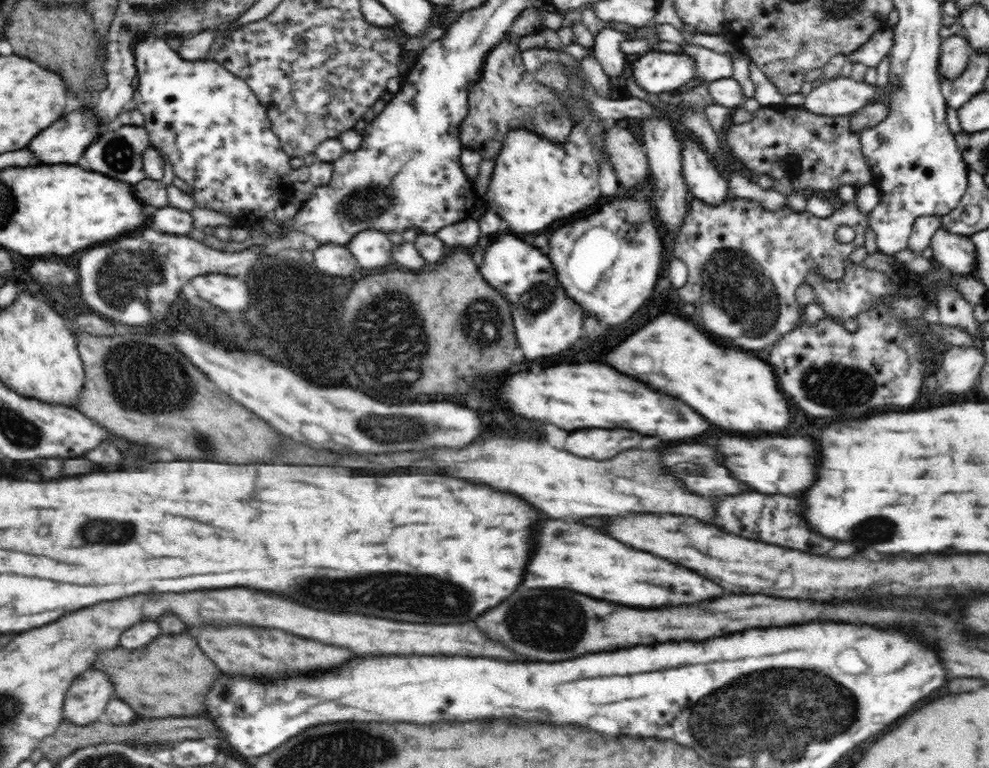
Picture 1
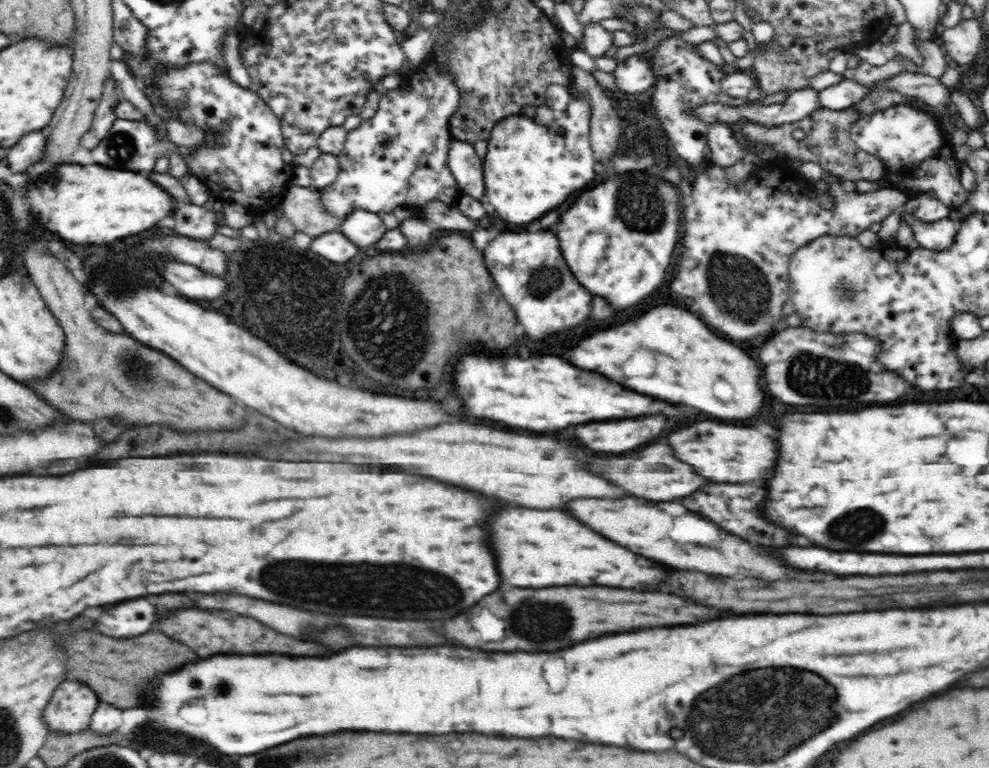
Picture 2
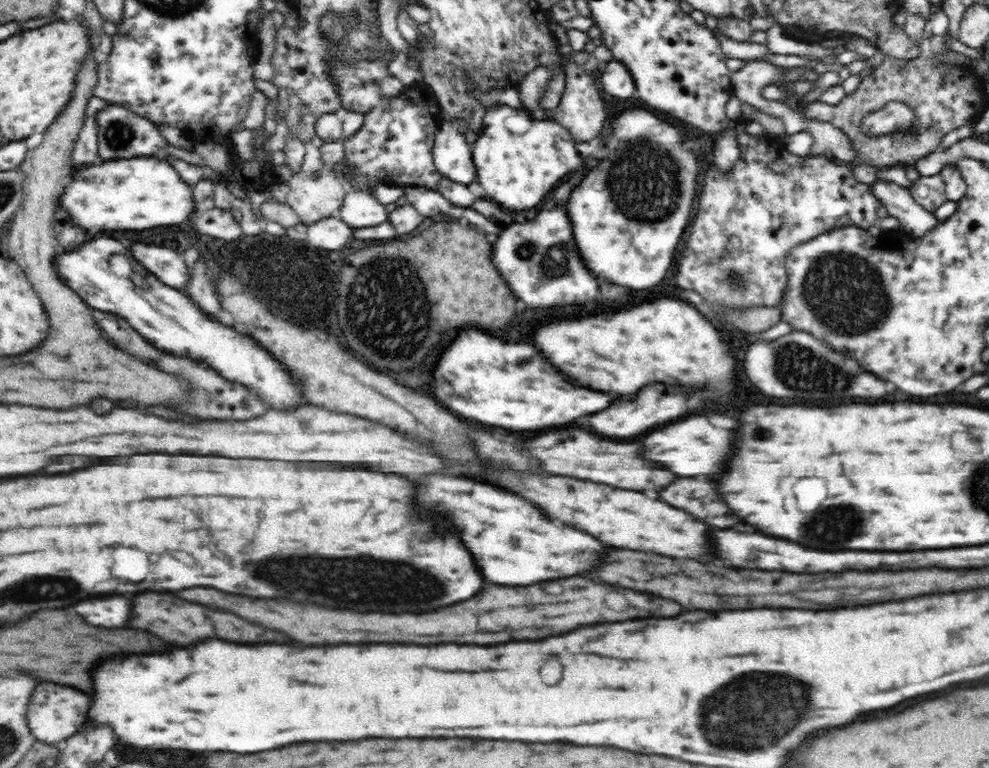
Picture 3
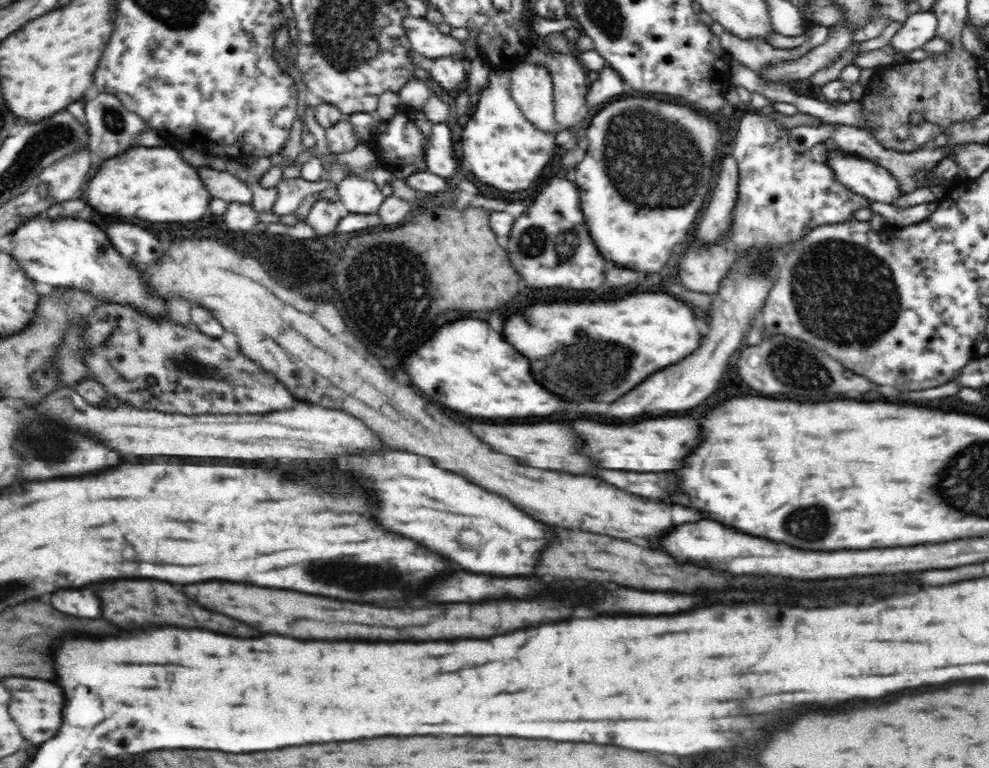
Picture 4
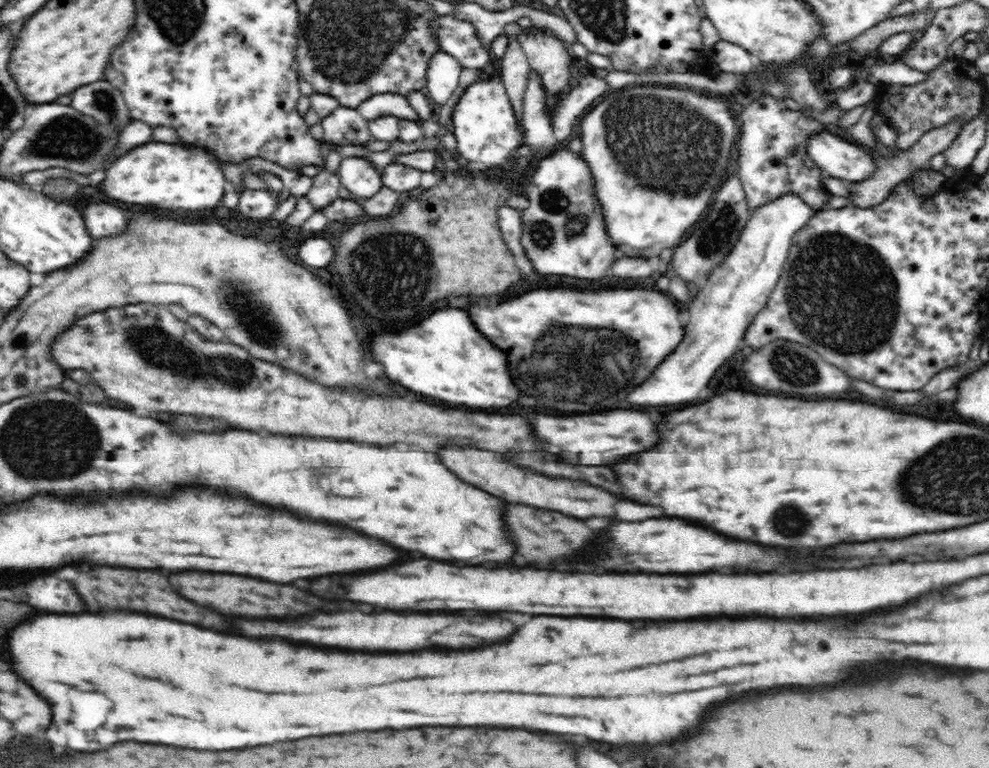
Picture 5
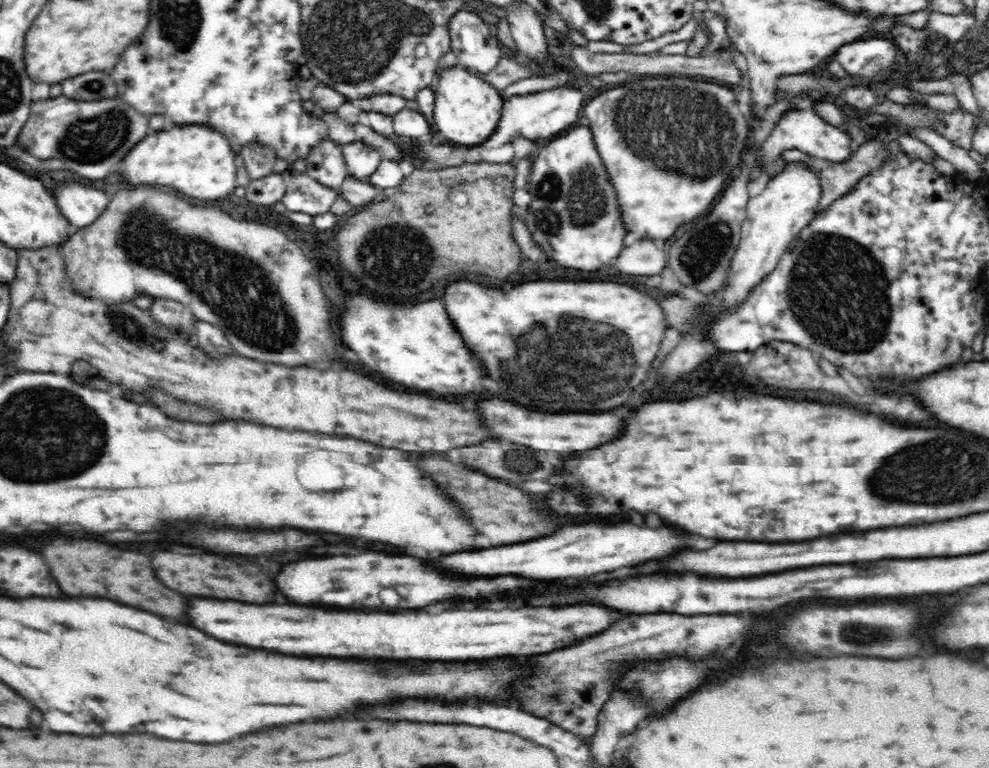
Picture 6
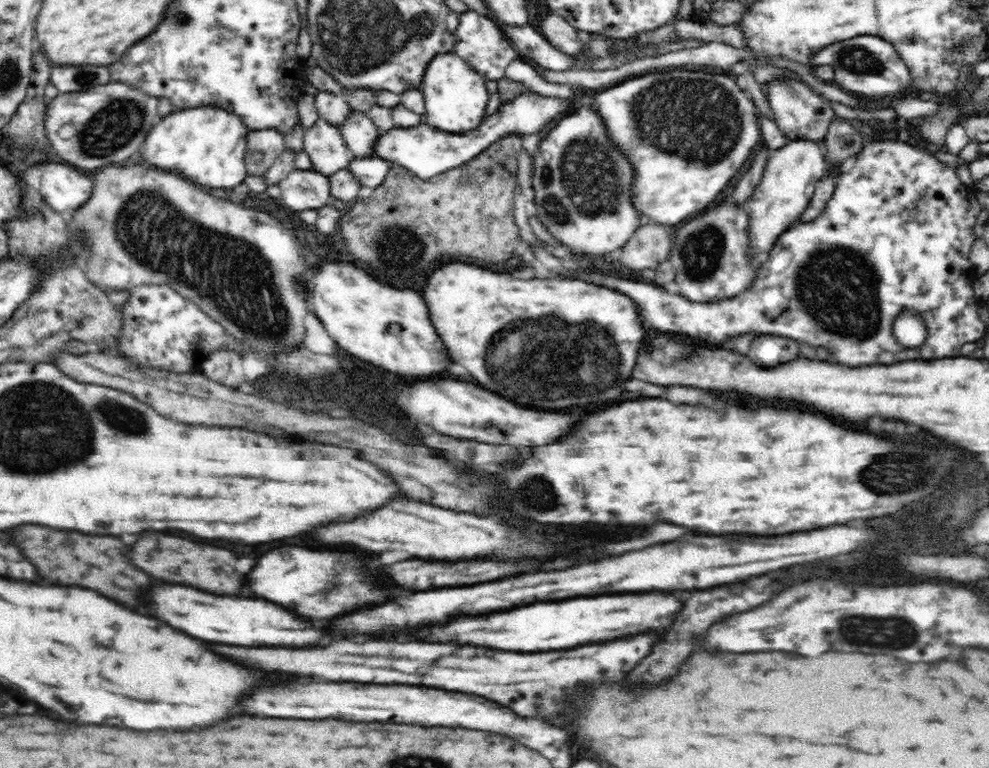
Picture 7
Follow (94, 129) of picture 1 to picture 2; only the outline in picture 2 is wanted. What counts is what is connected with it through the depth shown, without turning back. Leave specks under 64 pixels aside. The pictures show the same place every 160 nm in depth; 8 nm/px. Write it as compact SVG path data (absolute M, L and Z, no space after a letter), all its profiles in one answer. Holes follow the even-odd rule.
M30 132L21 138L14 146L7 149L7 165L12 173L25 172L31 164L43 156L46 148L46 135L38 132Z

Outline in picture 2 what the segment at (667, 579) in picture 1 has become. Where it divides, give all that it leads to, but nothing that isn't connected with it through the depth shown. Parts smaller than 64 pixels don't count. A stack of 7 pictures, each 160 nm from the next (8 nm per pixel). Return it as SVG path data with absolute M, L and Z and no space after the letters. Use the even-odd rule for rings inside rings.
M506 506L492 518L490 538L498 556L502 582L512 586L548 588L558 584L602 584L610 588L638 588L638 592L664 592L660 584L664 566L610 542L566 512Z

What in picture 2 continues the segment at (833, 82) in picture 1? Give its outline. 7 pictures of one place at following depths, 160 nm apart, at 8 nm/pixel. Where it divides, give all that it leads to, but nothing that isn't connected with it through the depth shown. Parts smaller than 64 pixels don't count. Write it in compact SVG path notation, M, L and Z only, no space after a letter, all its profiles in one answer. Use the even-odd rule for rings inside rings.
M903 73L890 77L887 86L904 95L914 96L926 104L942 106L950 100L950 89L937 78L926 74ZM844 78L819 92L819 106L830 110L846 110L867 93L870 93L870 85L860 85L854 79Z

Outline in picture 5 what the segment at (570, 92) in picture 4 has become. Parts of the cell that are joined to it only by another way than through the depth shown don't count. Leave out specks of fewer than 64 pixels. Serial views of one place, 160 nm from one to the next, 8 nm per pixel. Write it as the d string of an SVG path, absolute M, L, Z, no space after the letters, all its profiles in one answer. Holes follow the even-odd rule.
M544 29L536 34L519 34L517 39L548 94L558 96L558 93L564 92L570 86L570 63L573 58L566 43Z

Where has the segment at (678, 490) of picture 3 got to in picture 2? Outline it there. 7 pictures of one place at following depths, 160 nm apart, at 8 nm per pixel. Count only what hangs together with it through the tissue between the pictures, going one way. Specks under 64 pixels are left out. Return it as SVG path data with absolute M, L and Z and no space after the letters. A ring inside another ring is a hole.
M740 482L740 484L708 484L702 490L694 492L690 498L684 500L684 506L706 516L708 520L712 520L714 524L718 524L720 528L742 536L744 540L748 540L750 544L760 544L760 546L772 546L772 548L784 548L784 546L792 546L792 534L790 532L780 532L782 528L778 528L776 524L770 524L770 520L766 520L762 516L762 512L758 512L758 504L762 504L762 500L766 500L766 492L762 492L760 486L750 484L750 482Z

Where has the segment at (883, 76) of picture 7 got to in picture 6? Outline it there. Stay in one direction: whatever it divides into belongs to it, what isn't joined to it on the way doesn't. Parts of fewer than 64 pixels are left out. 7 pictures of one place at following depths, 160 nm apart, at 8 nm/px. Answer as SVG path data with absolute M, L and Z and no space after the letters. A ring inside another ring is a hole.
M874 36L844 44L833 56L846 69L846 74L860 79L875 79L888 69L896 70L897 54L894 41Z

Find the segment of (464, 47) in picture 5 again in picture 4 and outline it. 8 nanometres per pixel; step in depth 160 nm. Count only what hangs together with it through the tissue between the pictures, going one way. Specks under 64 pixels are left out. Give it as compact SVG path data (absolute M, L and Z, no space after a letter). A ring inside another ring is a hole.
M407 16L402 26L415 52L431 59L456 56L469 43L454 39L444 27L434 26L424 17Z

